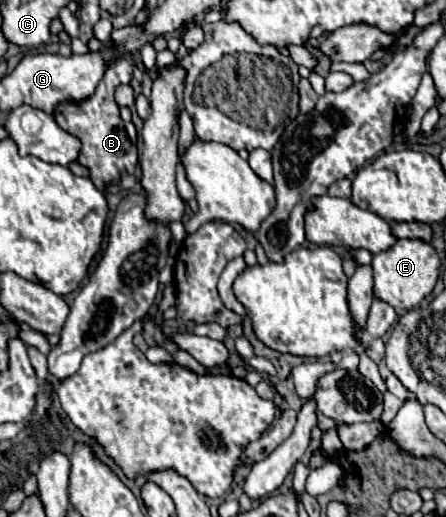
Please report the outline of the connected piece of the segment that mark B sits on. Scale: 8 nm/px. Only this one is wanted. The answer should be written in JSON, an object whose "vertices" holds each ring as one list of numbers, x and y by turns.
{"vertices":[[117,59,107,65,105,77,97,85,95,93,85,101,65,101,55,109,55,121,61,129,69,131,71,135,79,137,83,147,79,155,79,163,89,167,91,181,97,189,105,189,107,181,119,179,121,173,133,173,137,167,137,133,135,125,129,121,125,123,119,115,119,105,115,101,115,89,121,83,129,83,133,77,131,63,127,59]]}

